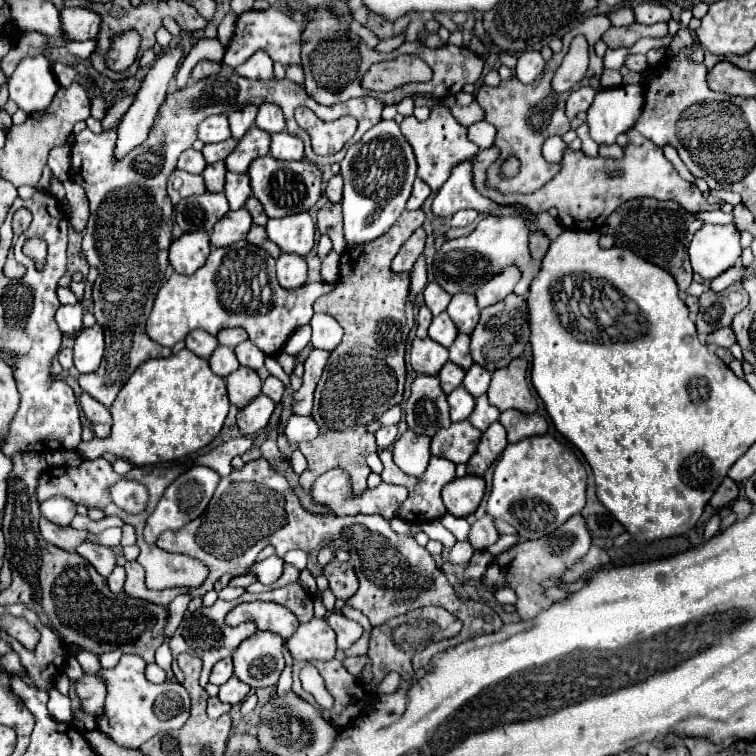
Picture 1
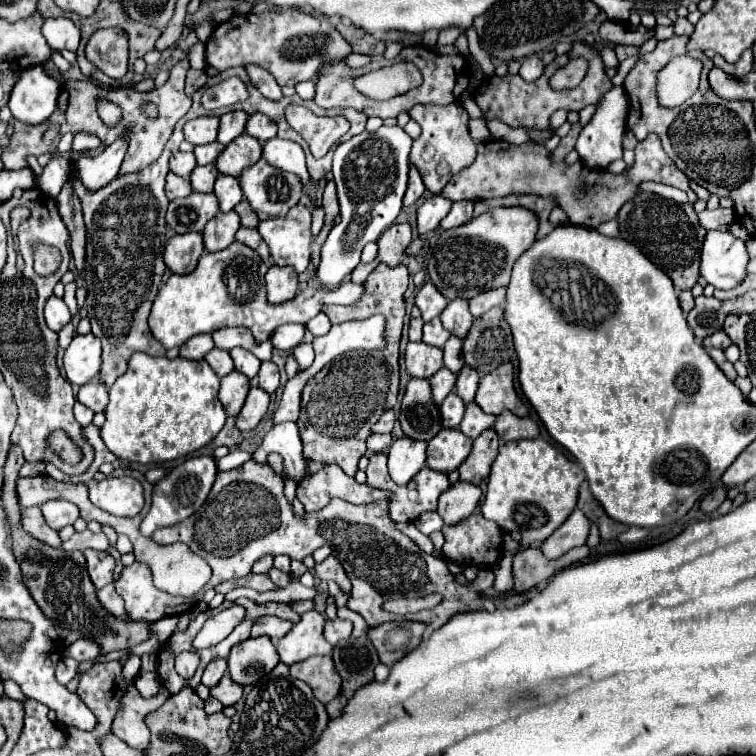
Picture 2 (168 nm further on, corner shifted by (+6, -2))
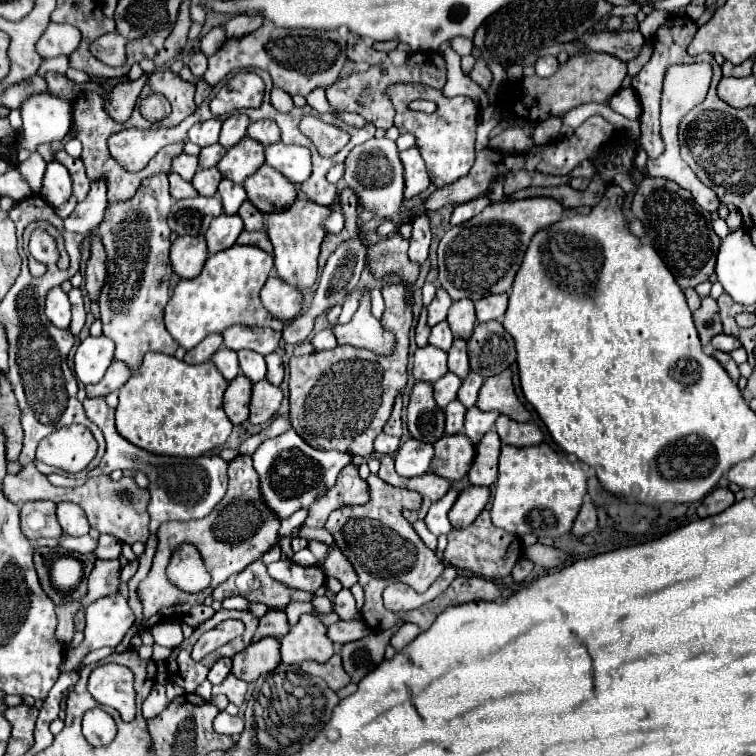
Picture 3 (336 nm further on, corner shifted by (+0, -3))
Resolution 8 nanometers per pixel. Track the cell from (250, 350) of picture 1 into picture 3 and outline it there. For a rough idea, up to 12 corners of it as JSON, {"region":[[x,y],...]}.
{"region":[[251,350],[239,352],[243,374],[255,384],[265,380],[265,358]]}

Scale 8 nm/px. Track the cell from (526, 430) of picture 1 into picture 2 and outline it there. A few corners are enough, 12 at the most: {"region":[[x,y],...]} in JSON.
{"region":[[497,415],[493,429],[503,441],[539,437],[531,417]]}

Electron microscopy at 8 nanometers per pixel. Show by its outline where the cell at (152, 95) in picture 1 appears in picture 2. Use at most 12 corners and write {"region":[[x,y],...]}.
{"region":[[121,135],[97,157],[79,159],[85,187],[105,187],[119,173],[127,147]]}

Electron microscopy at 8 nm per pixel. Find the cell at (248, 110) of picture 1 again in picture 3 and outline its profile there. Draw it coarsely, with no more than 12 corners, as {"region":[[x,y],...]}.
{"region":[[233,114],[223,122],[219,144],[235,146],[247,134],[249,118]]}

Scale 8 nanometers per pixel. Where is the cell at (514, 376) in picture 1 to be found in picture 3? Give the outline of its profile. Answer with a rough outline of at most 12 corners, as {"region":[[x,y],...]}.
{"region":[[509,368],[485,380],[475,406],[517,422],[531,416],[515,394]]}

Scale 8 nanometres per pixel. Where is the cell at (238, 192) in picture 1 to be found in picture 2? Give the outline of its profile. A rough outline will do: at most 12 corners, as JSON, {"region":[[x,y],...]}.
{"region":[[219,175],[213,191],[223,213],[243,199],[239,181]]}

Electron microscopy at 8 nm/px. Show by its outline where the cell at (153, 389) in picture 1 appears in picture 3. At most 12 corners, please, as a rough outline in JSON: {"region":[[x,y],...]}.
{"region":[[149,352],[119,388],[117,430],[195,458],[233,424],[211,360]]}

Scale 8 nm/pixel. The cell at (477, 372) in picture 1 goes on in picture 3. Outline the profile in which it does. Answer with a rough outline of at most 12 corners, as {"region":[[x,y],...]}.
{"region":[[475,372],[463,380],[457,400],[465,408],[477,402],[481,376]]}

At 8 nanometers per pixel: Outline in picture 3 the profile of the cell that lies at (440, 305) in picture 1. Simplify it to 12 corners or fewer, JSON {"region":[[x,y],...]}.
{"region":[[439,288],[427,306],[429,326],[443,322],[453,304],[451,296]]}

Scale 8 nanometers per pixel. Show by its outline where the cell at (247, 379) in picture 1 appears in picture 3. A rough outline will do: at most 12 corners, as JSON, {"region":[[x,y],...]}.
{"region":[[239,374],[225,390],[223,408],[233,424],[249,418],[251,380]]}

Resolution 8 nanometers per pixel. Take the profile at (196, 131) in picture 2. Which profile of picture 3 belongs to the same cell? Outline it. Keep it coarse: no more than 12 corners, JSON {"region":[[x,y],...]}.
{"region":[[213,118],[195,124],[189,140],[203,148],[215,144],[221,120]]}

